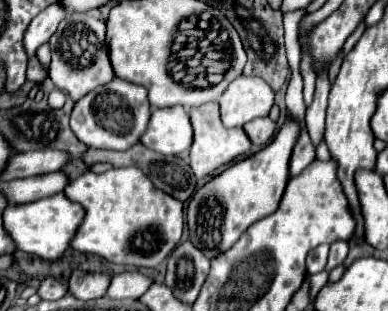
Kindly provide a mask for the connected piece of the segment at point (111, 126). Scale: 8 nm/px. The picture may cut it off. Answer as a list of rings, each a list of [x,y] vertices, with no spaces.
[[[119,77],[105,85],[95,87],[85,97],[81,97],[71,113],[71,129],[75,137],[93,149],[115,149],[125,151],[127,147],[139,143],[139,137],[147,129],[151,117],[147,91],[141,85],[133,85]]]

